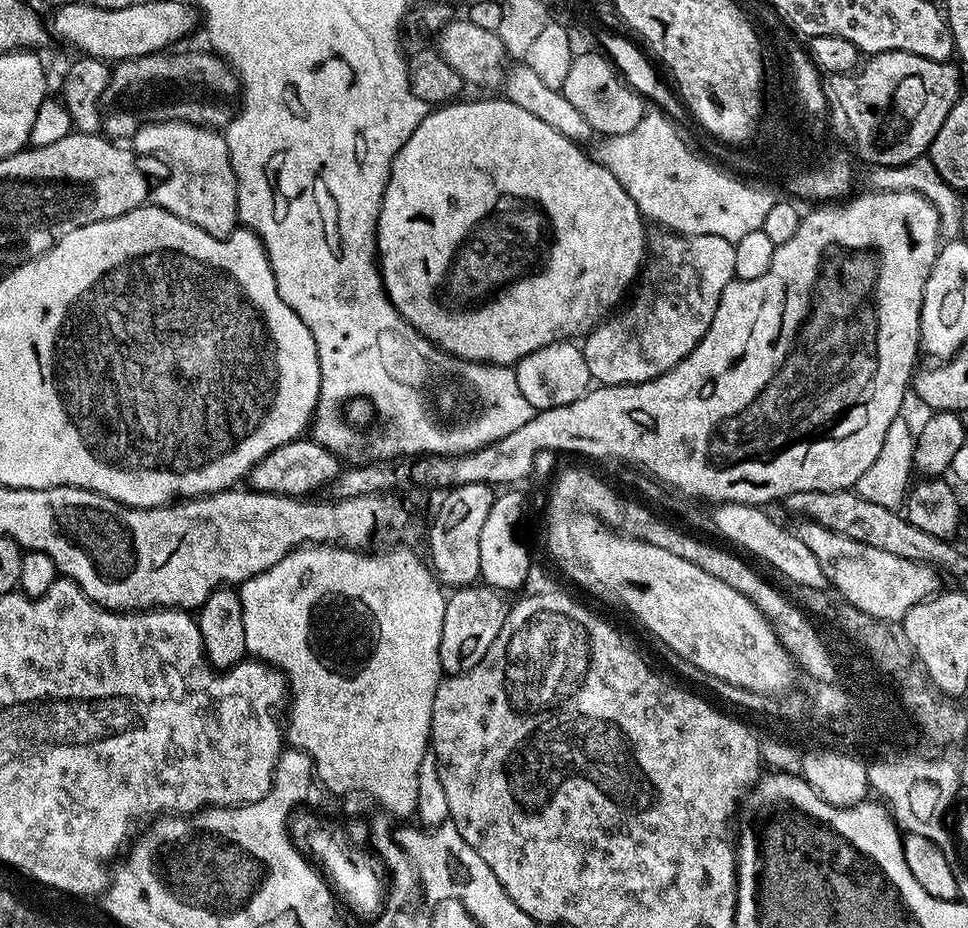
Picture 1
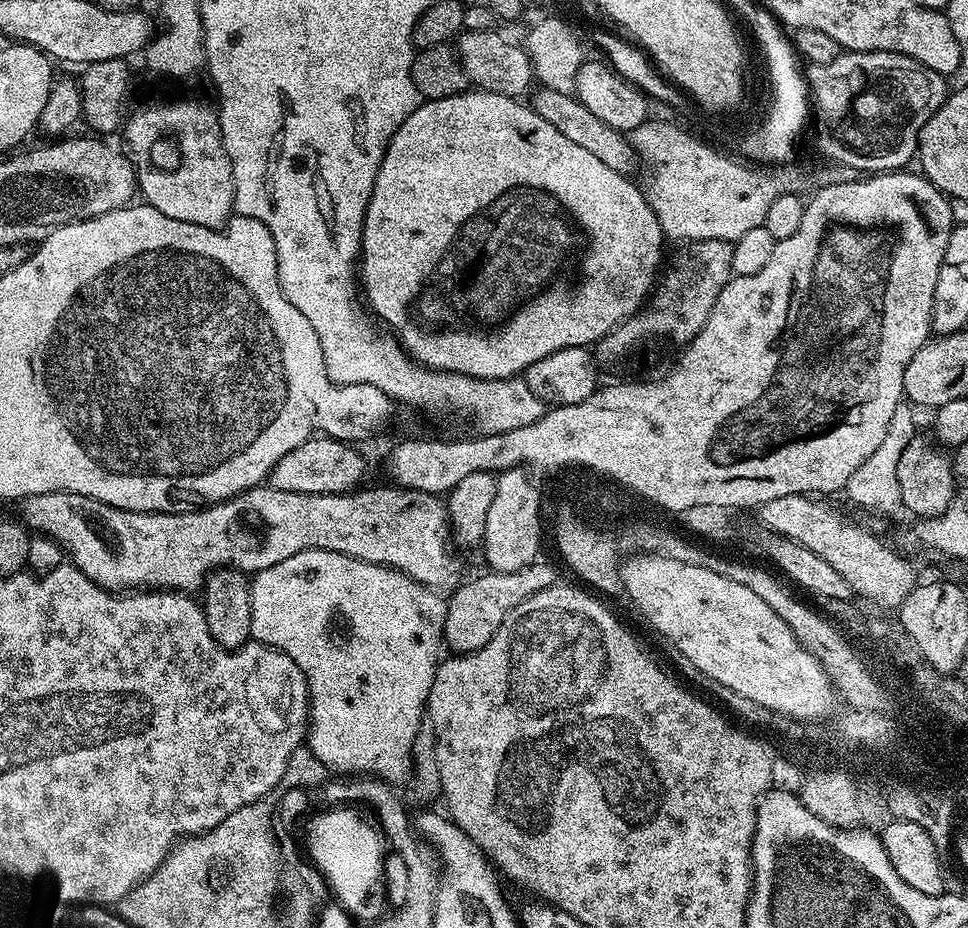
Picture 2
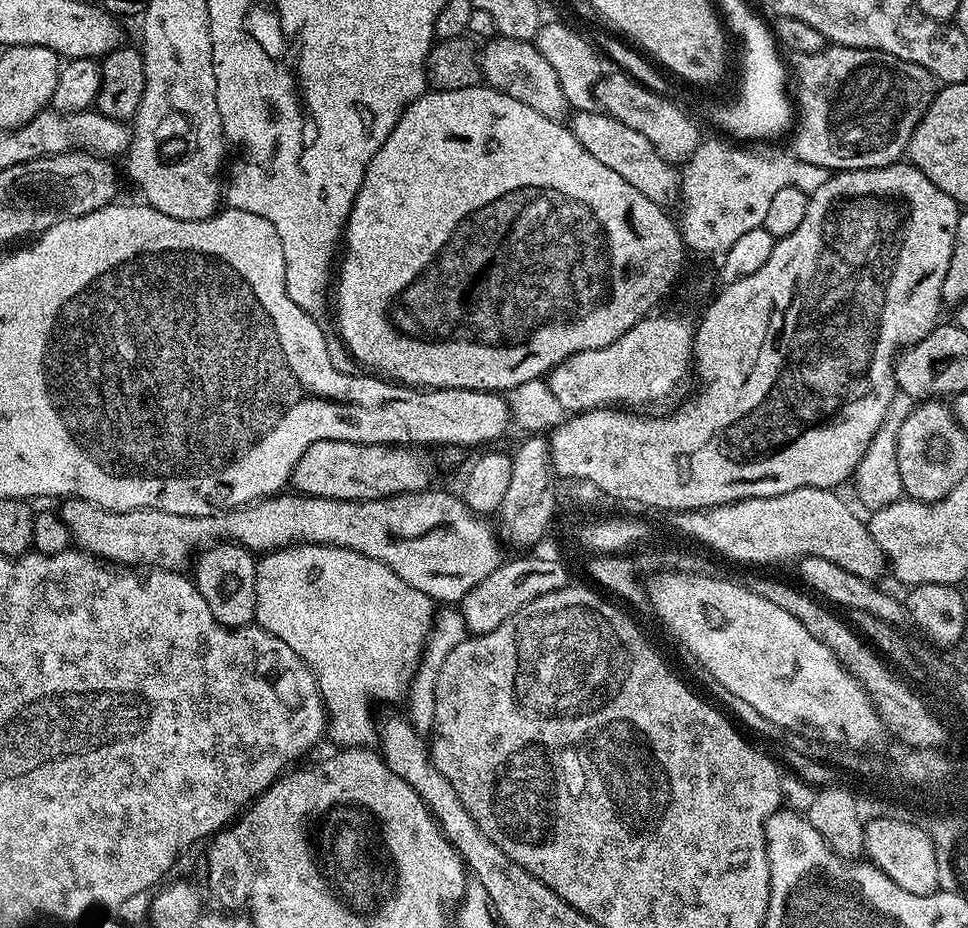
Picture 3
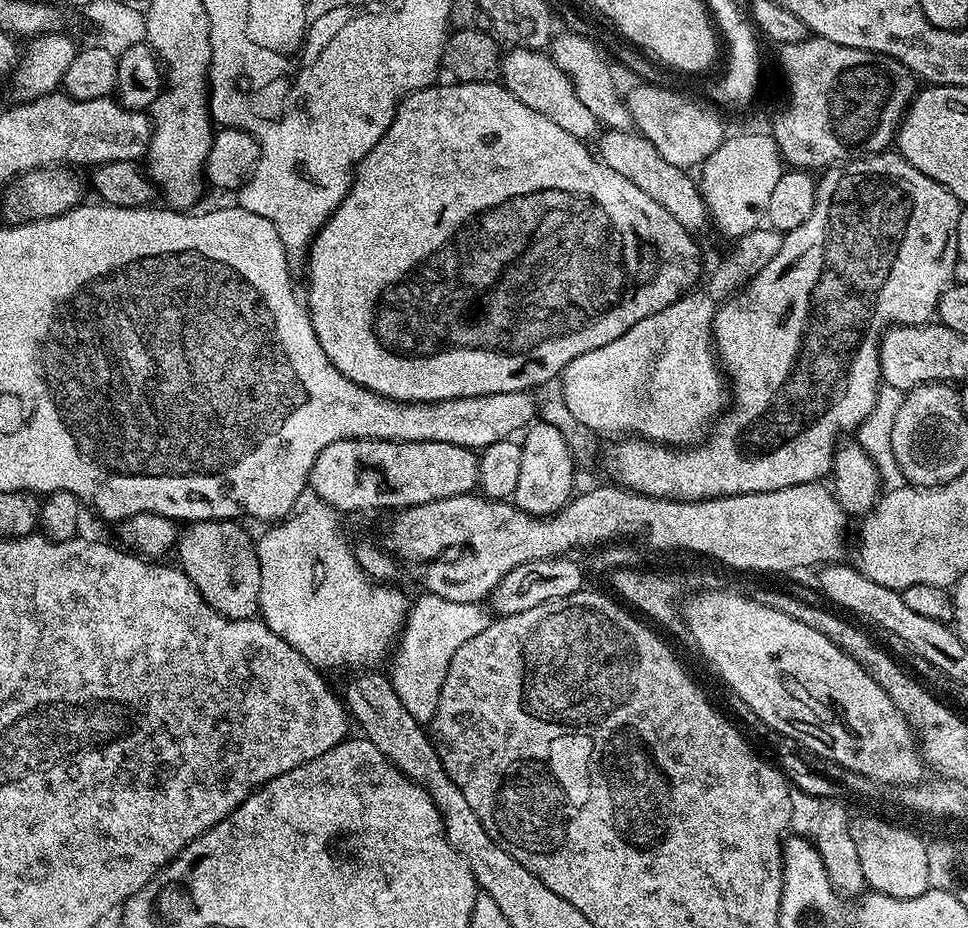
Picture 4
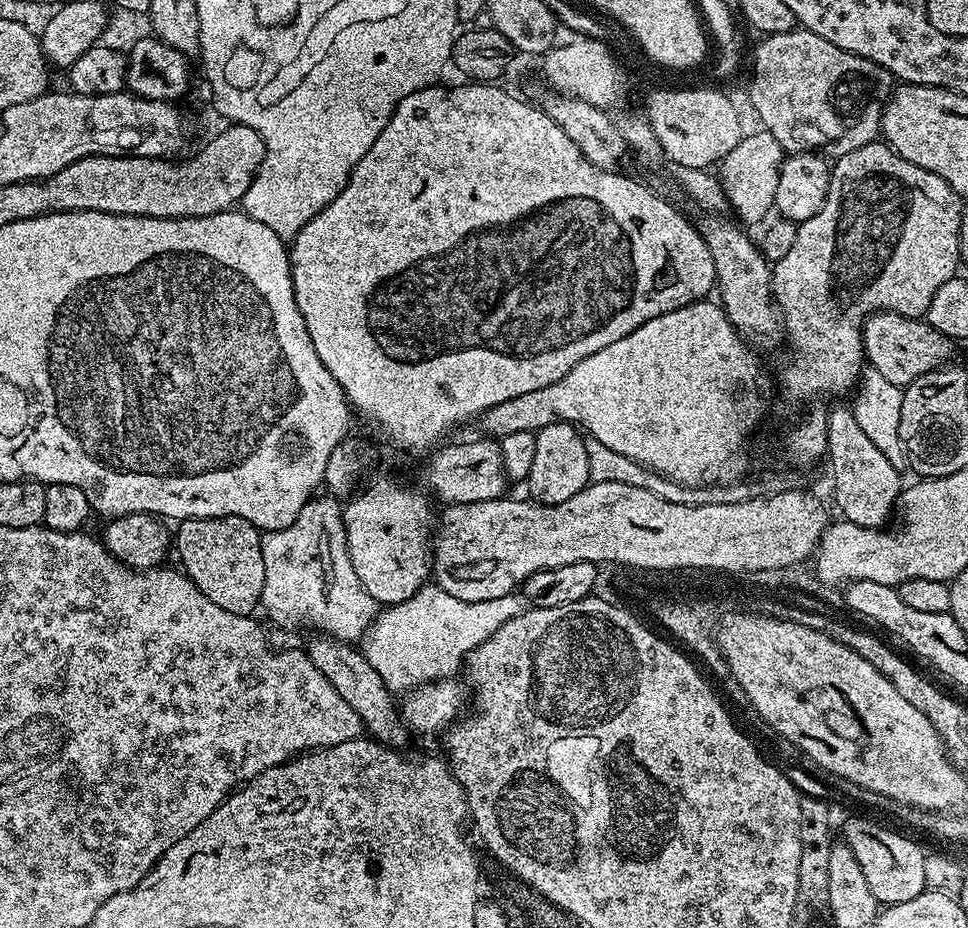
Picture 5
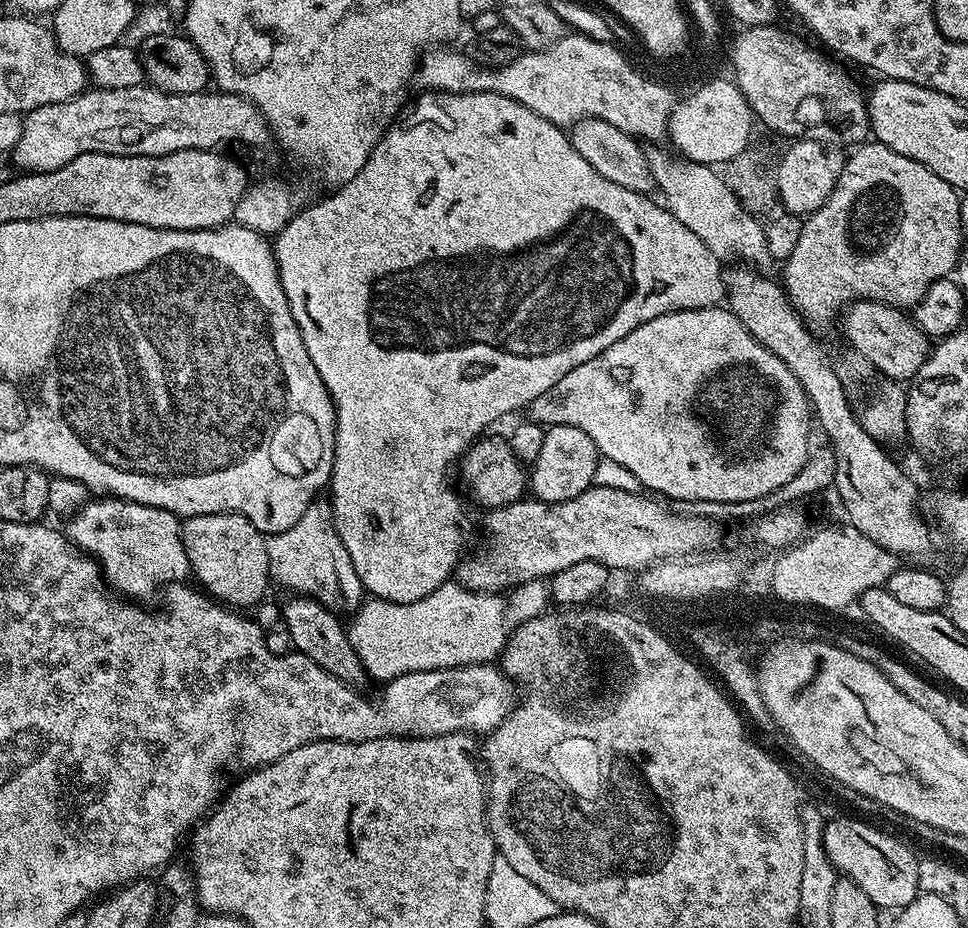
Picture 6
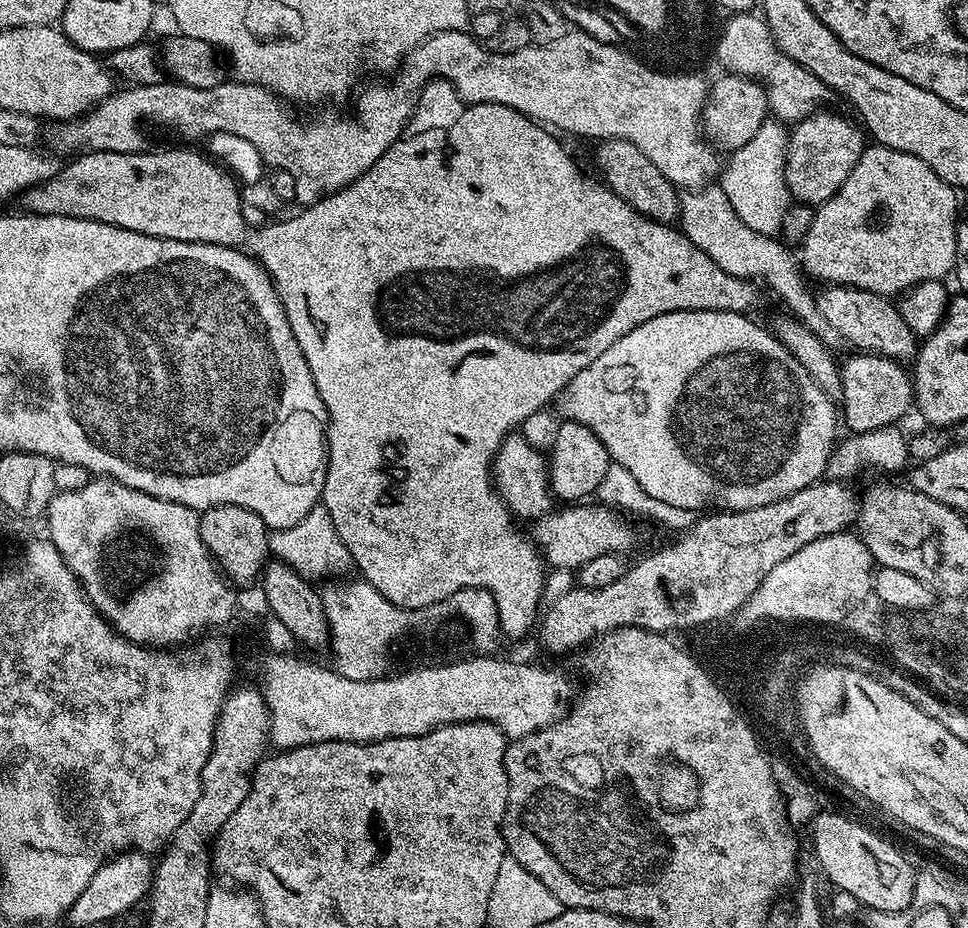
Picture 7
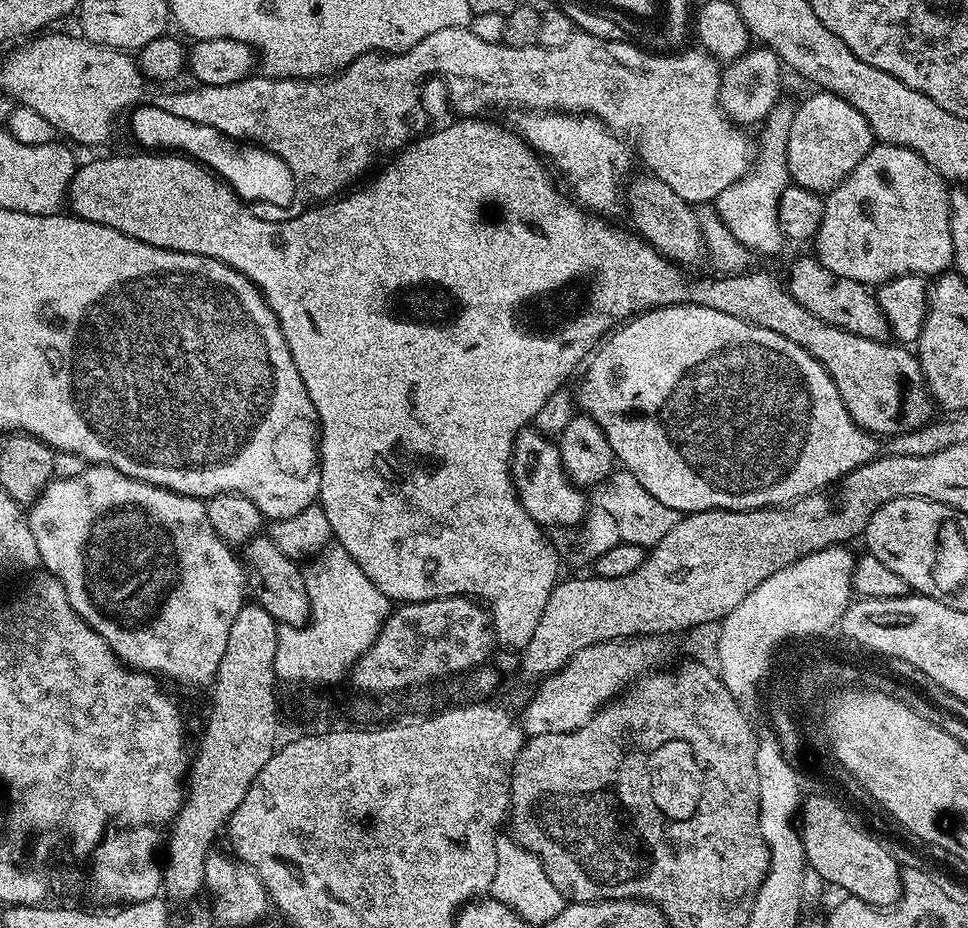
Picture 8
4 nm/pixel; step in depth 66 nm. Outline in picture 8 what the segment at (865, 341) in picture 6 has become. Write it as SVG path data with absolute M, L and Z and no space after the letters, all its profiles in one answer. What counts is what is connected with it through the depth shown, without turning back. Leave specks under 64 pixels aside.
M815 255L800 256L793 262L792 269L786 275L786 287L796 301L806 306L810 314L822 318L822 322L833 324L862 338L883 341L889 339L890 329L876 302L873 289L826 270L826 266L822 266Z

